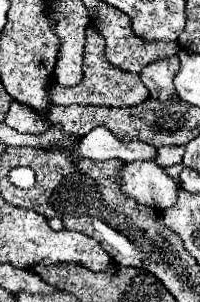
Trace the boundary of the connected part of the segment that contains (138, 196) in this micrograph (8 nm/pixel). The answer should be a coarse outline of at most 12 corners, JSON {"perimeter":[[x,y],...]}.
{"perimeter":[[153,160],[119,170],[121,192],[161,212],[179,186]]}

